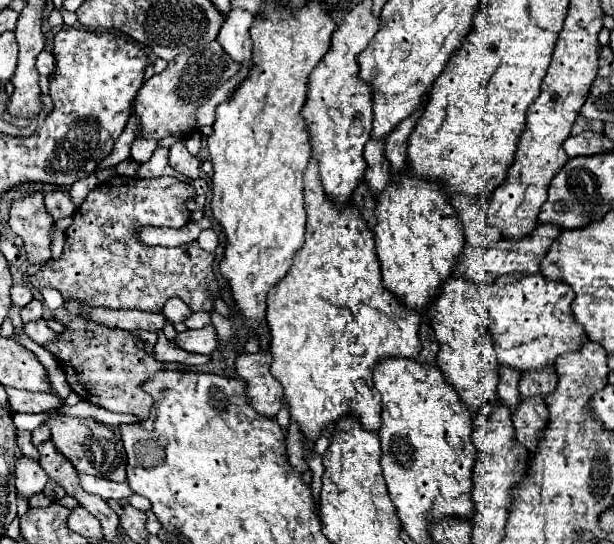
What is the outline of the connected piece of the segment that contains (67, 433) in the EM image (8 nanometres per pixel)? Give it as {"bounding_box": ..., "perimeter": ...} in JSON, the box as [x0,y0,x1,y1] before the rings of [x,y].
{"bounding_box":[47,417,125,481],"perimeter":[[[53,417],[47,421],[51,427],[51,439],[55,447],[73,463],[73,467],[79,473],[107,477],[111,481],[125,481],[125,449],[121,443],[121,437],[115,433],[115,429],[97,423],[93,419],[77,419],[77,417]]]}

